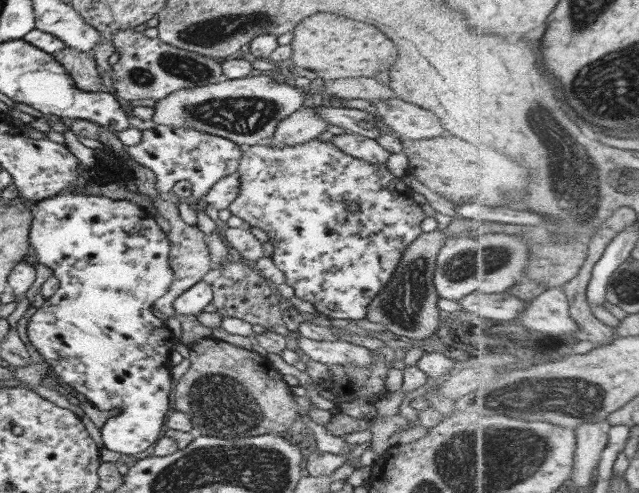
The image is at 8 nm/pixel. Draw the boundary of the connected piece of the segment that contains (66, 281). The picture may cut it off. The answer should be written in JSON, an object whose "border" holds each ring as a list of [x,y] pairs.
{"border":[[[63,192],[36,202],[29,242],[37,261],[51,268],[59,280],[58,290],[27,323],[28,340],[48,366],[41,385],[46,388],[70,386],[99,410],[114,412],[100,429],[105,448],[122,455],[148,450],[160,438],[171,407],[170,357],[175,350],[175,339],[172,331],[150,311],[174,280],[167,234],[149,211],[134,202]]]}

